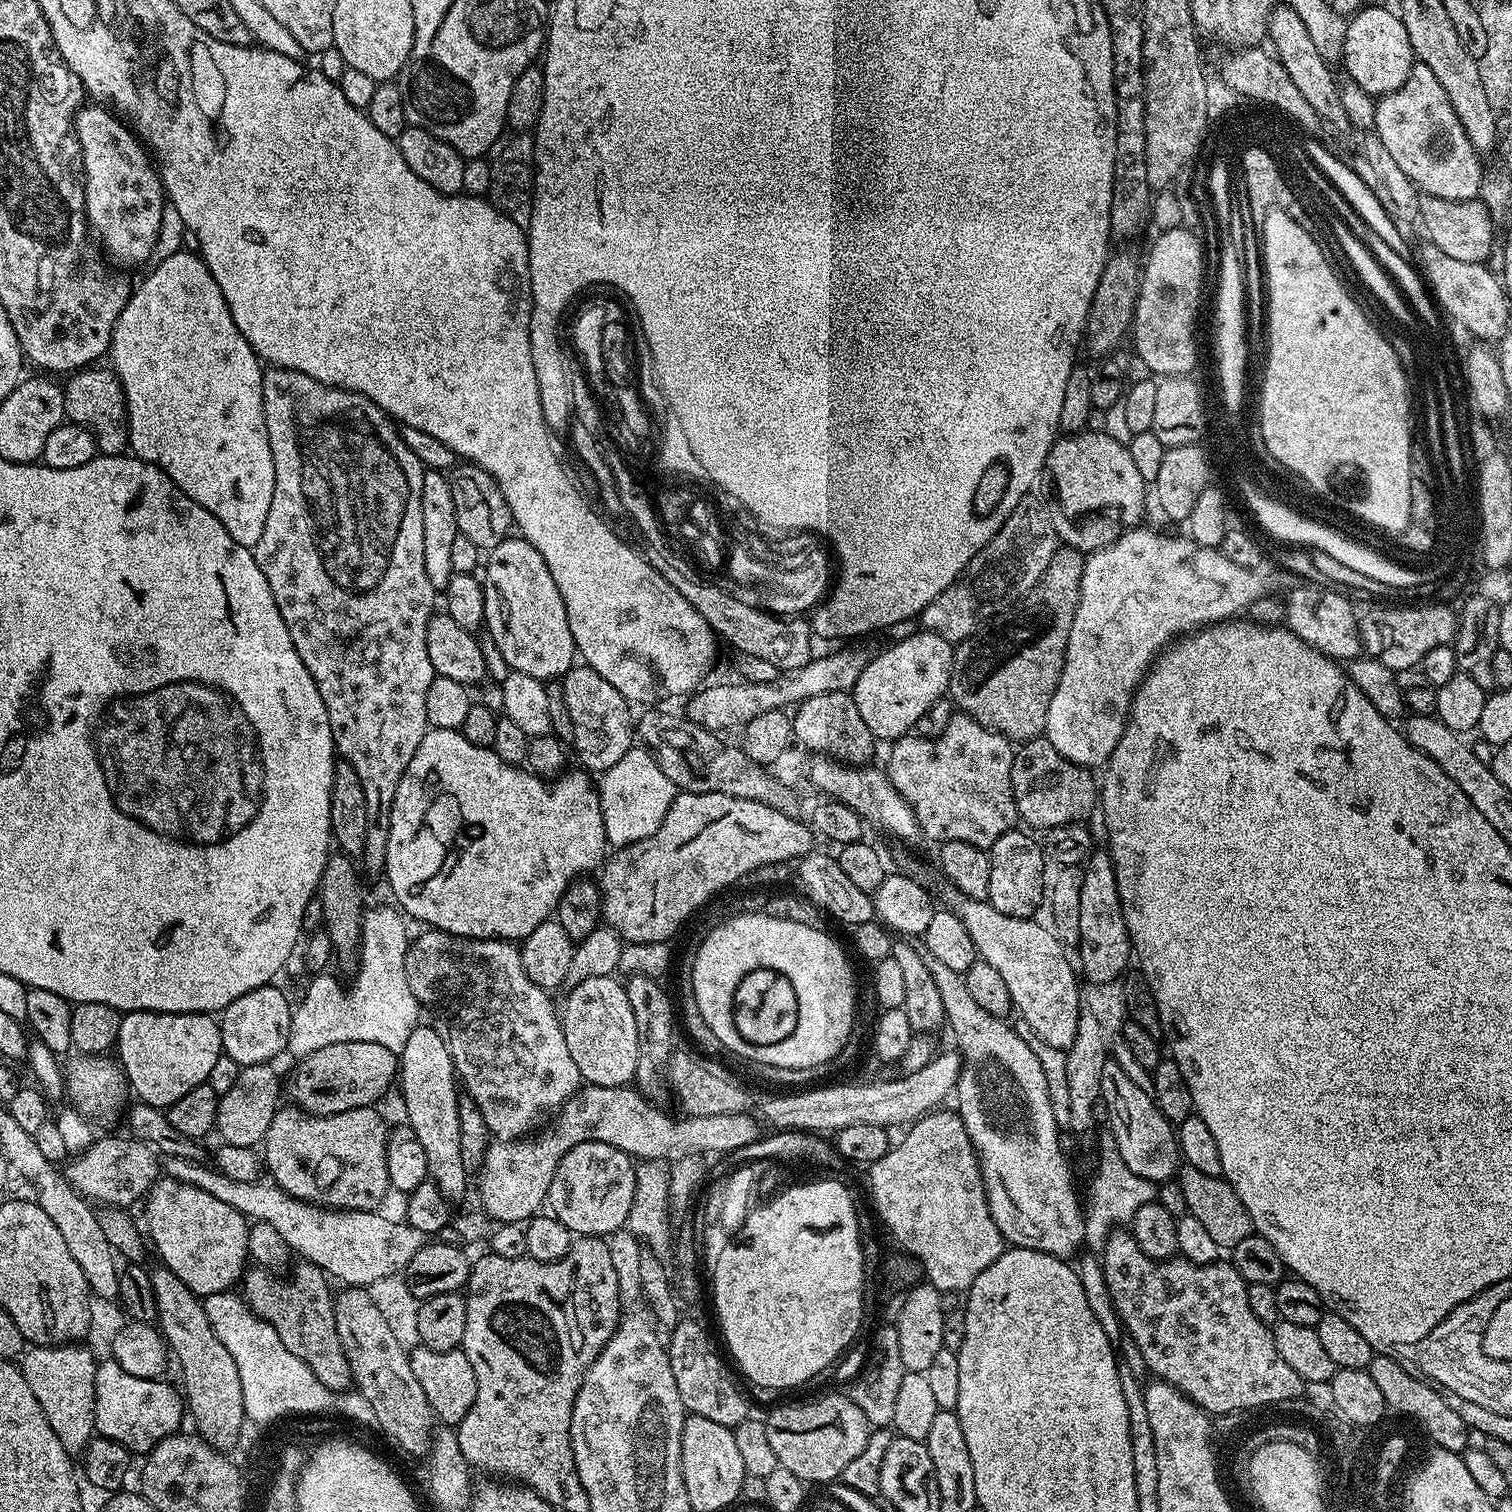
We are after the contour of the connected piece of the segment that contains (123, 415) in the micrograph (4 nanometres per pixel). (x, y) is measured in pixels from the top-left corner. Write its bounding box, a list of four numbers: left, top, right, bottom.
[63,366,129,456]

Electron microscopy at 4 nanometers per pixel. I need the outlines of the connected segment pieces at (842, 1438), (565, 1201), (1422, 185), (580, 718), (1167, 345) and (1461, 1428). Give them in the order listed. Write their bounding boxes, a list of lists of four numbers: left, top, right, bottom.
[[764,1391,870,1486],[546,1140,636,1238],[1376,63,1481,200],[560,664,634,774],[1130,226,1206,378],[1366,1354,1470,1453]]

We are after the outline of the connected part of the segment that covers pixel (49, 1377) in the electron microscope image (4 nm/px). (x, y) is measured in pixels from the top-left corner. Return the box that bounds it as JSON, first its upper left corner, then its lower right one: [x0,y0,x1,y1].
[18,1342,98,1458]

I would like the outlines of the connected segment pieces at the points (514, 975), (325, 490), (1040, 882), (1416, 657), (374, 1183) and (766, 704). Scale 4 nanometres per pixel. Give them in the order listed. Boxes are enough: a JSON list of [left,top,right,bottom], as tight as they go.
[[406,930,582,1141],[252,366,438,874],[987,830,1046,919],[1359,604,1458,673],[262,1106,390,1212],[686,646,870,734]]

